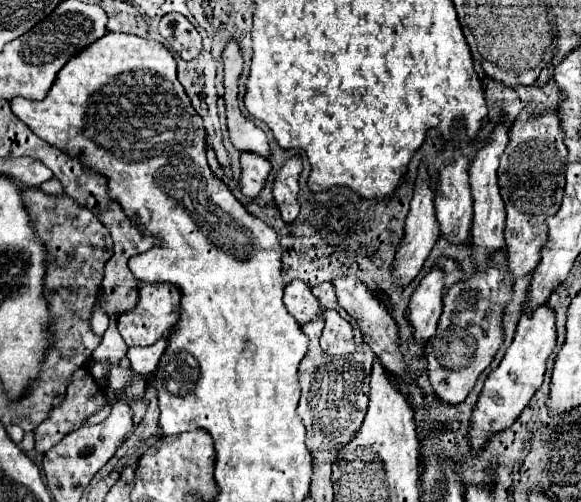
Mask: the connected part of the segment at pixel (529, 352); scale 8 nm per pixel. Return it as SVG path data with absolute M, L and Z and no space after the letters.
M544 305L532 311L532 315L520 315L514 341L506 349L500 365L484 381L484 389L474 407L474 413L470 419L470 441L474 451L482 449L482 445L492 433L504 431L516 421L520 411L528 405L530 395L536 393L538 387L542 385L546 361L554 351L554 347L556 347L556 317L552 307Z

